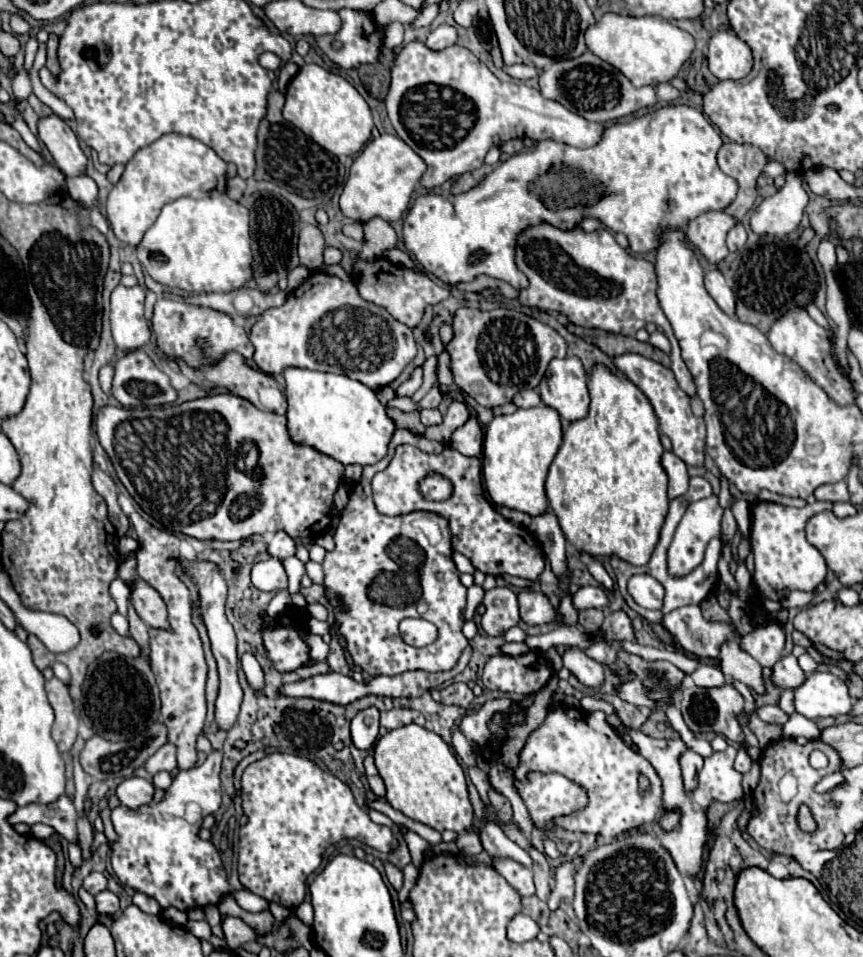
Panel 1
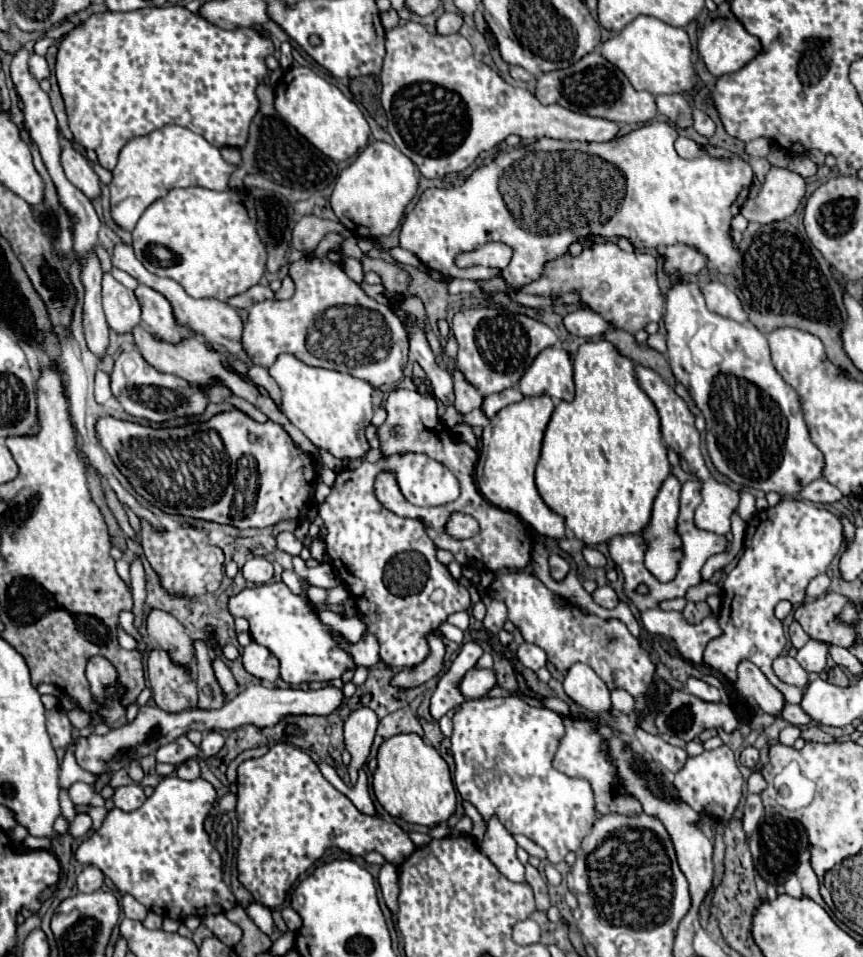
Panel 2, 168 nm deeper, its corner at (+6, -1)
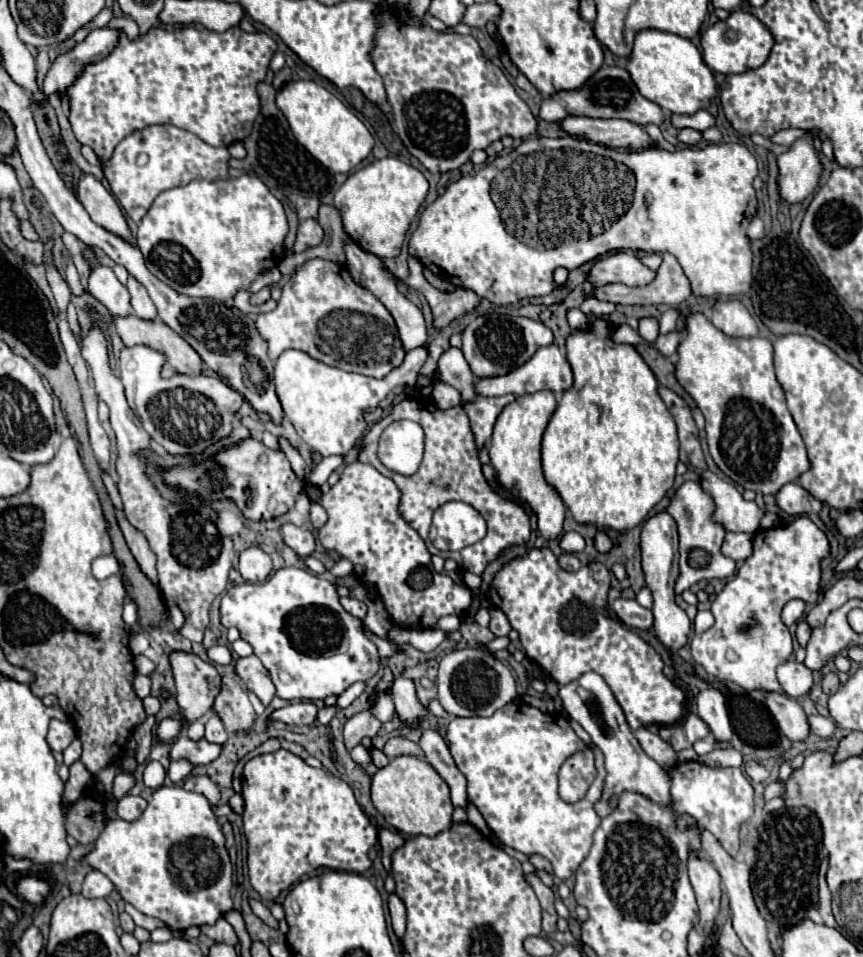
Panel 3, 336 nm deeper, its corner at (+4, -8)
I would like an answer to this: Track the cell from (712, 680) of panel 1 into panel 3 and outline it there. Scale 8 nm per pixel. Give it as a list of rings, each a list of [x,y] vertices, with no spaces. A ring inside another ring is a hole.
[[[705,689],[697,695],[697,715],[709,725],[717,741],[731,739],[731,719],[725,705],[725,697],[717,689]]]

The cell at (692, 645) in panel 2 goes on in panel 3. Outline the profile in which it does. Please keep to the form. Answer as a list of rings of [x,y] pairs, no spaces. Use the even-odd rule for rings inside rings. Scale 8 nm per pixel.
[[[615,599],[611,607],[627,627],[641,629],[641,631],[647,631],[653,627],[653,613],[641,607],[635,599]]]

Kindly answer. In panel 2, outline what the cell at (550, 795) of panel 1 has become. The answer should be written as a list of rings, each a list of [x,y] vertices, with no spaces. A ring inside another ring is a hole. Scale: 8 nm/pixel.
[[[519,696],[483,698],[461,704],[453,716],[451,756],[455,760],[455,788],[463,800],[469,800],[483,820],[493,814],[511,834],[523,834],[539,844],[547,852],[551,864],[563,862],[567,852],[575,852],[581,840],[593,828],[597,818],[595,798],[587,780],[575,780],[553,770],[553,756],[559,748],[559,740],[565,736],[563,718],[549,708],[535,708],[523,702]]]

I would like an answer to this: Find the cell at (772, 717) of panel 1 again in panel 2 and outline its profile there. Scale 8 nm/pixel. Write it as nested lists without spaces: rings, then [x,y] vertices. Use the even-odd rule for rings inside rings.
[[[787,704],[781,716],[783,716],[783,720],[787,720],[793,726],[809,726],[813,722],[811,716],[797,704]]]

